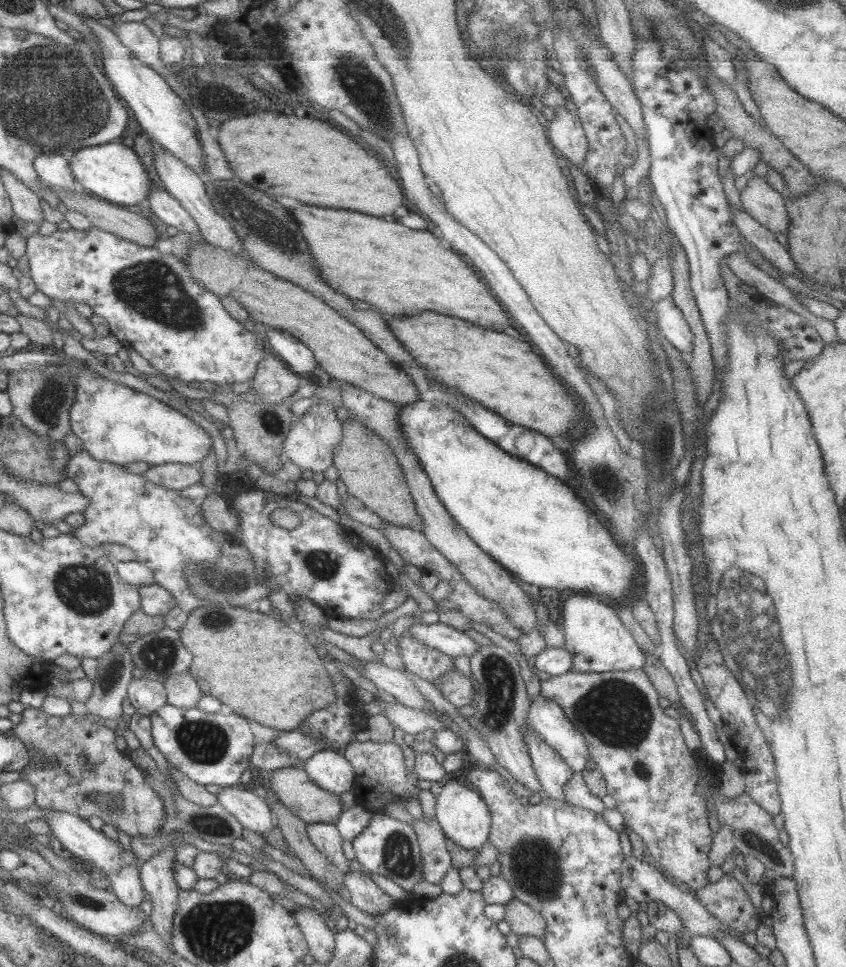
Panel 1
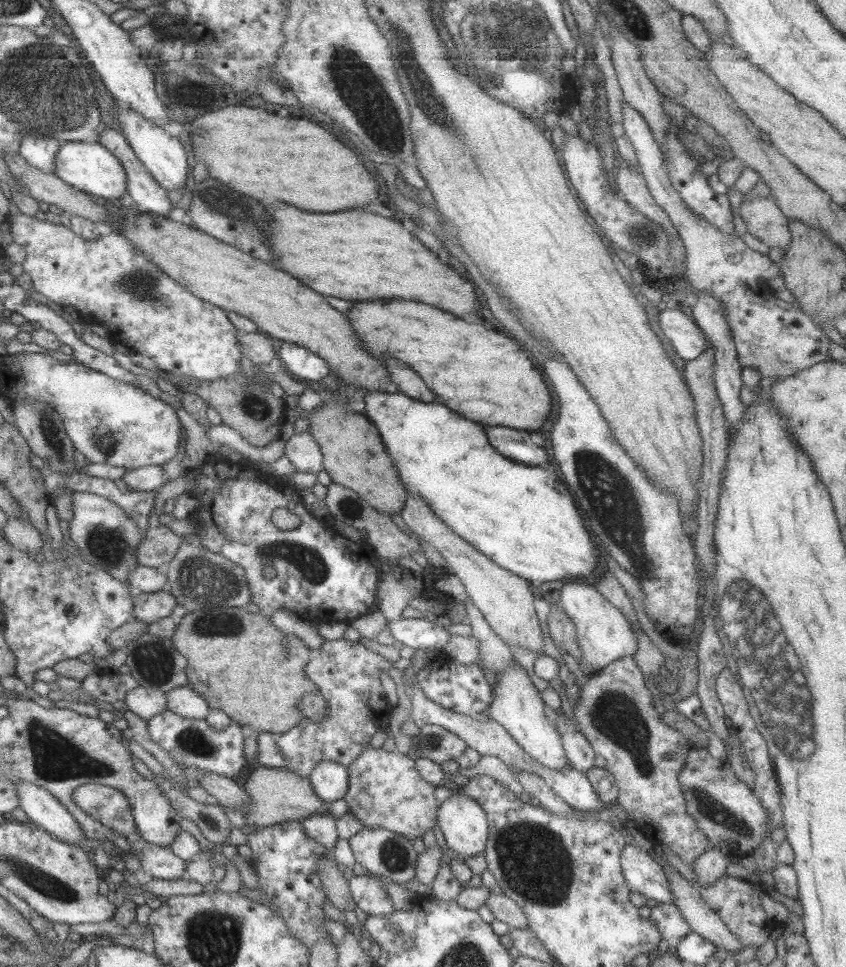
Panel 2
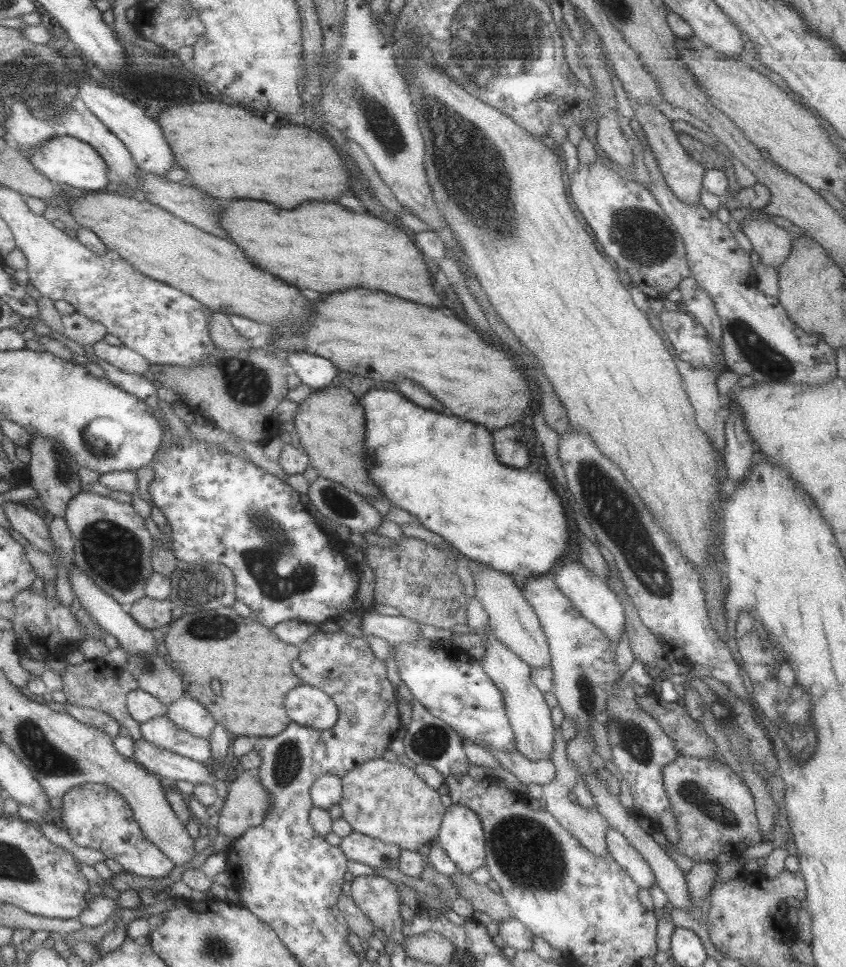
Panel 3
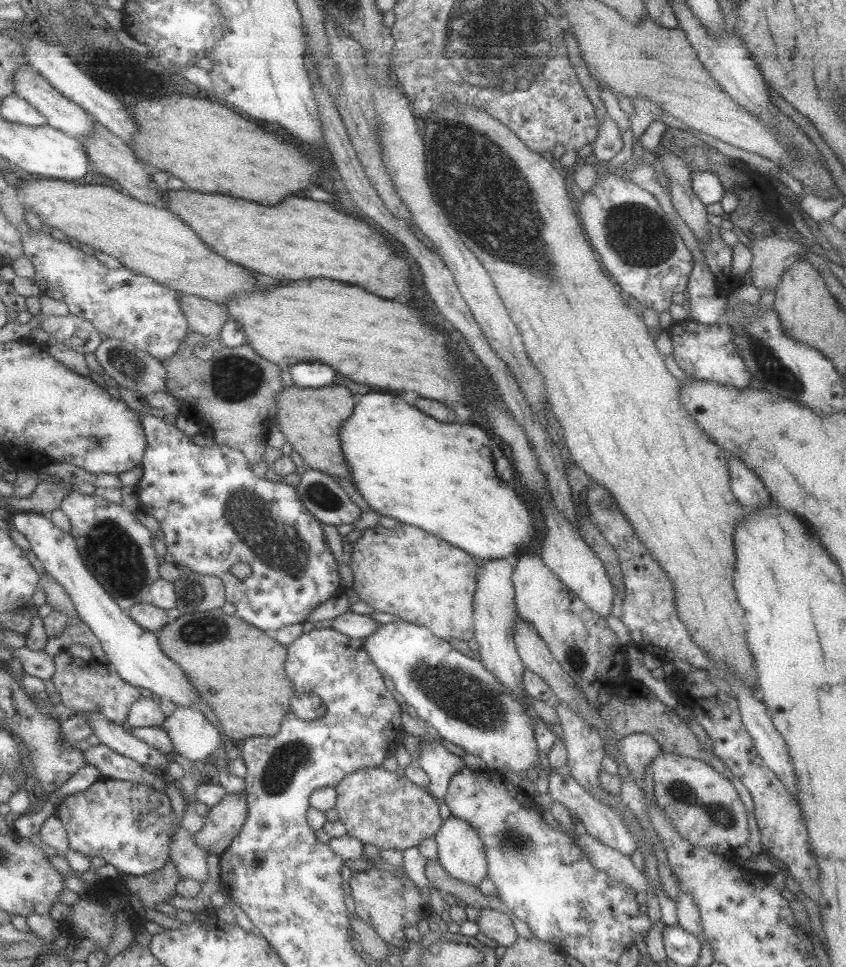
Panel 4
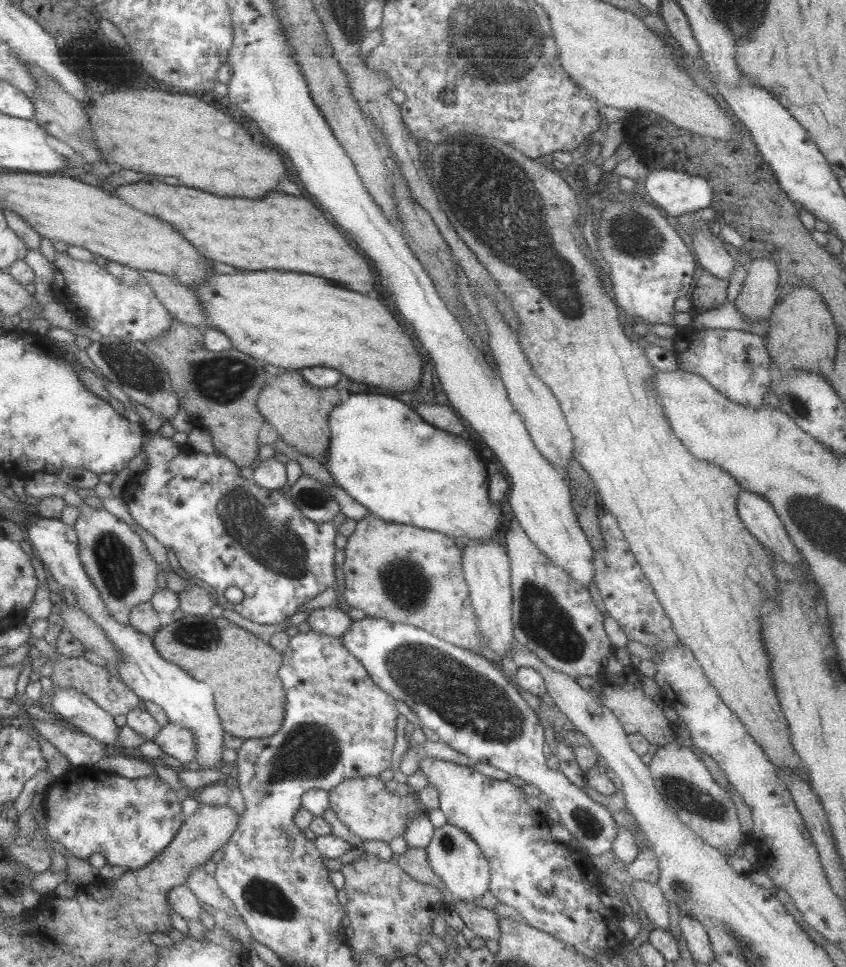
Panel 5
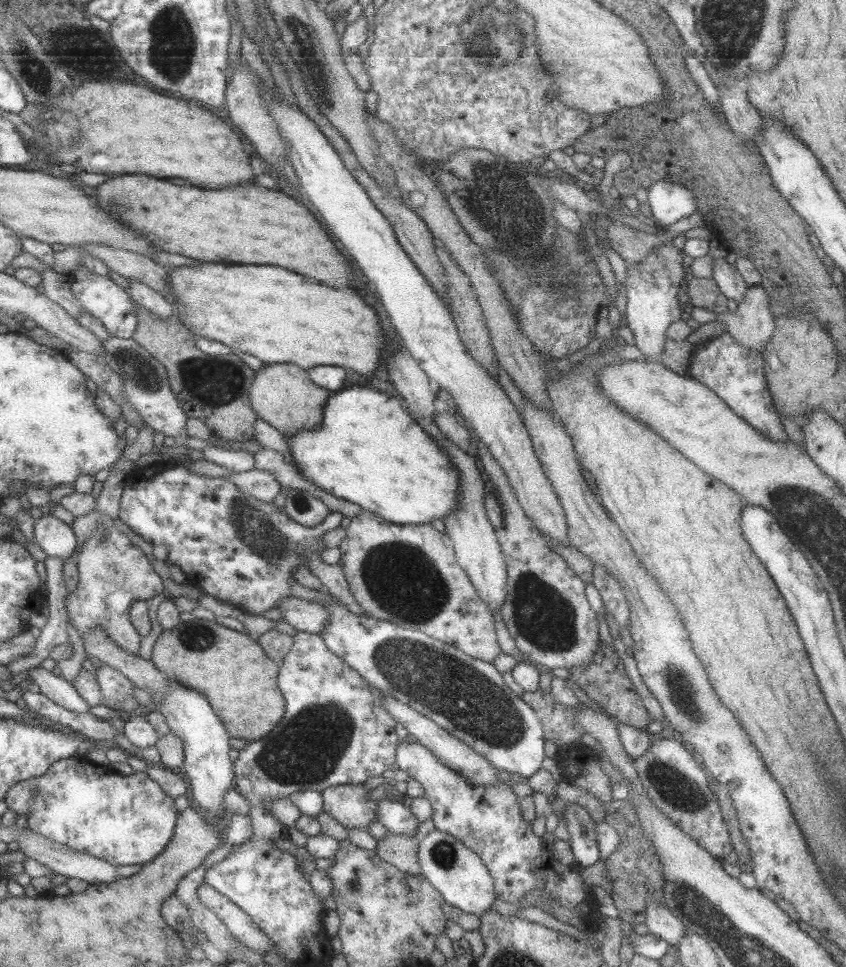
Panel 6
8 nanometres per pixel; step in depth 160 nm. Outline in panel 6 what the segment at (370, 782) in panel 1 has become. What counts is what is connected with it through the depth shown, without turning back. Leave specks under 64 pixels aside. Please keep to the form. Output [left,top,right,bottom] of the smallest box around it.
[321,784,376,831]

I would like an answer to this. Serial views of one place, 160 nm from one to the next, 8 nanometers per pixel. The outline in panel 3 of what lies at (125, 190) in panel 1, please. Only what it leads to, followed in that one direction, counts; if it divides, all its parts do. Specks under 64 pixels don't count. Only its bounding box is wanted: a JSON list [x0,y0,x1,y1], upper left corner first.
[25,133,108,190]

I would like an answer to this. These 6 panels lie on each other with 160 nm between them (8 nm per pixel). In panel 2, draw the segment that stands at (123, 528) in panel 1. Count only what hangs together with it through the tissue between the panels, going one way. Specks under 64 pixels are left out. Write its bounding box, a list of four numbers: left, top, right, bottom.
[44,472,157,538]

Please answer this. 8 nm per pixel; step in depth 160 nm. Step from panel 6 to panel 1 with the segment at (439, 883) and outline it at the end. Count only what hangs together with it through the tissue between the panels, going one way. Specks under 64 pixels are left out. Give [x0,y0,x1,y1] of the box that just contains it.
[434,776,491,850]

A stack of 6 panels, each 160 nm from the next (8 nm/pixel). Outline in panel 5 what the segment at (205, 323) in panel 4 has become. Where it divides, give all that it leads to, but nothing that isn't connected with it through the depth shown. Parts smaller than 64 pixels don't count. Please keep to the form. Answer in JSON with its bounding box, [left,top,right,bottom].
[140,270,204,328]

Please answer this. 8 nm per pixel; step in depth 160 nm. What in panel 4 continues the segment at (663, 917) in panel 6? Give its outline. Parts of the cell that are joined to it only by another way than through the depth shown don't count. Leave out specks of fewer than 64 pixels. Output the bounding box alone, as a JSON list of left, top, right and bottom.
[576,833,650,897]

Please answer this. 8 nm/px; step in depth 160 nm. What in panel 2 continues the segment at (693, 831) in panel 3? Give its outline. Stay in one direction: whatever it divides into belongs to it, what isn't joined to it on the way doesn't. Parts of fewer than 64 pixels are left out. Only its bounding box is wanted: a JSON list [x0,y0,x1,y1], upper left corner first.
[678,748,771,855]

